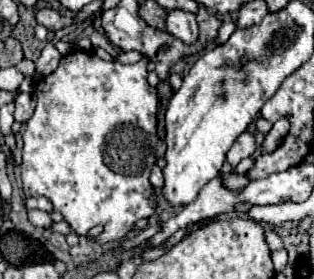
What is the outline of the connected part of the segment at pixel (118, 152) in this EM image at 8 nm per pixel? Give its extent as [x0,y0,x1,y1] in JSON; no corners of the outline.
[22,51,166,243]

